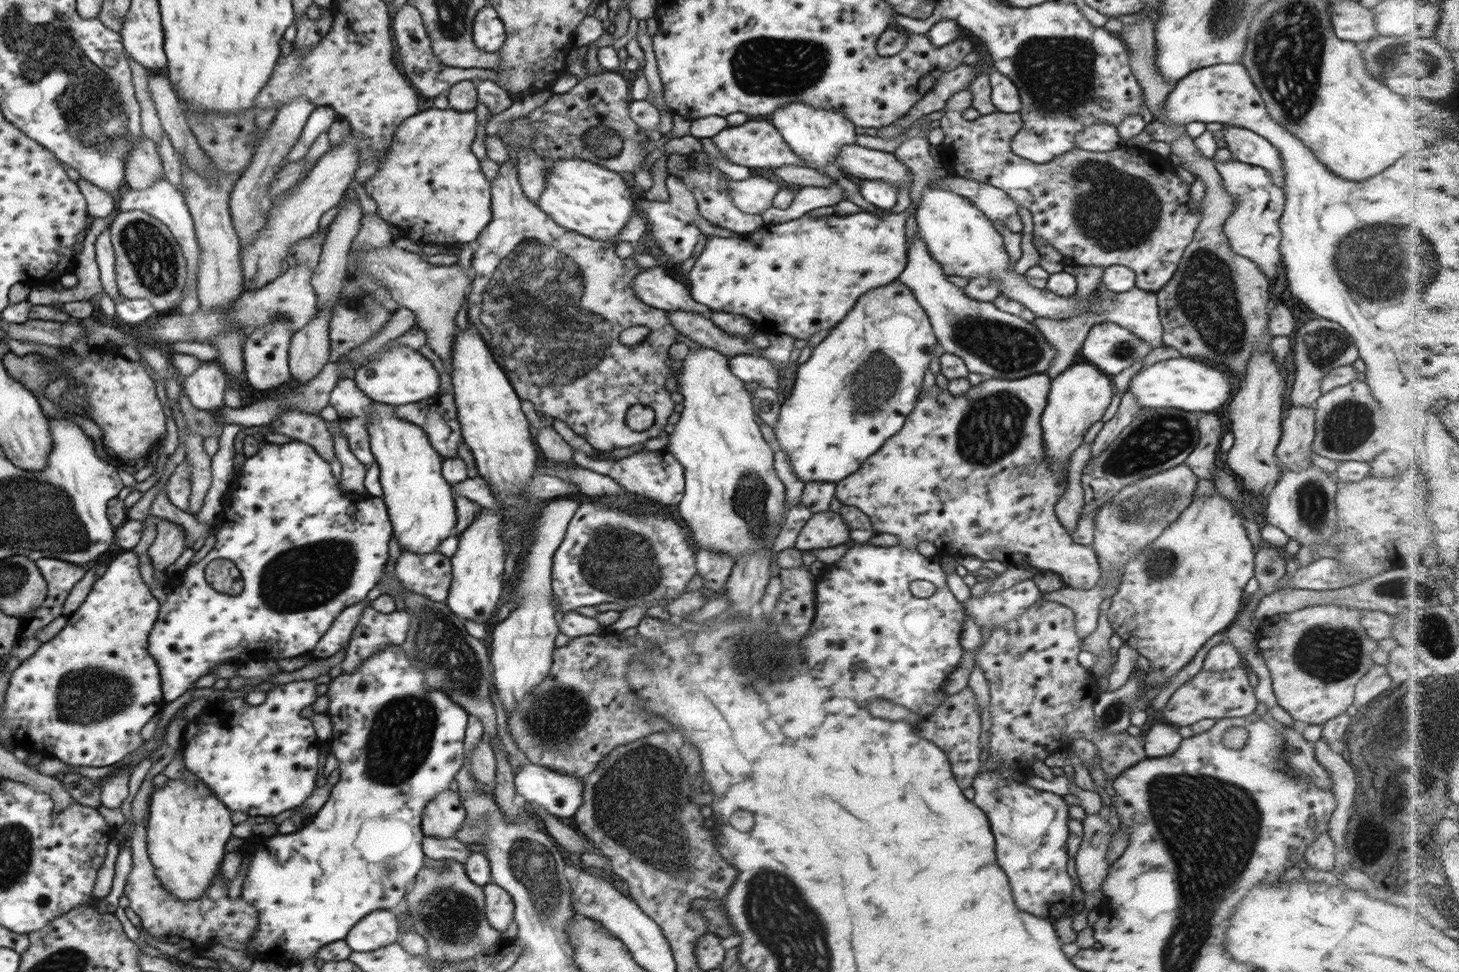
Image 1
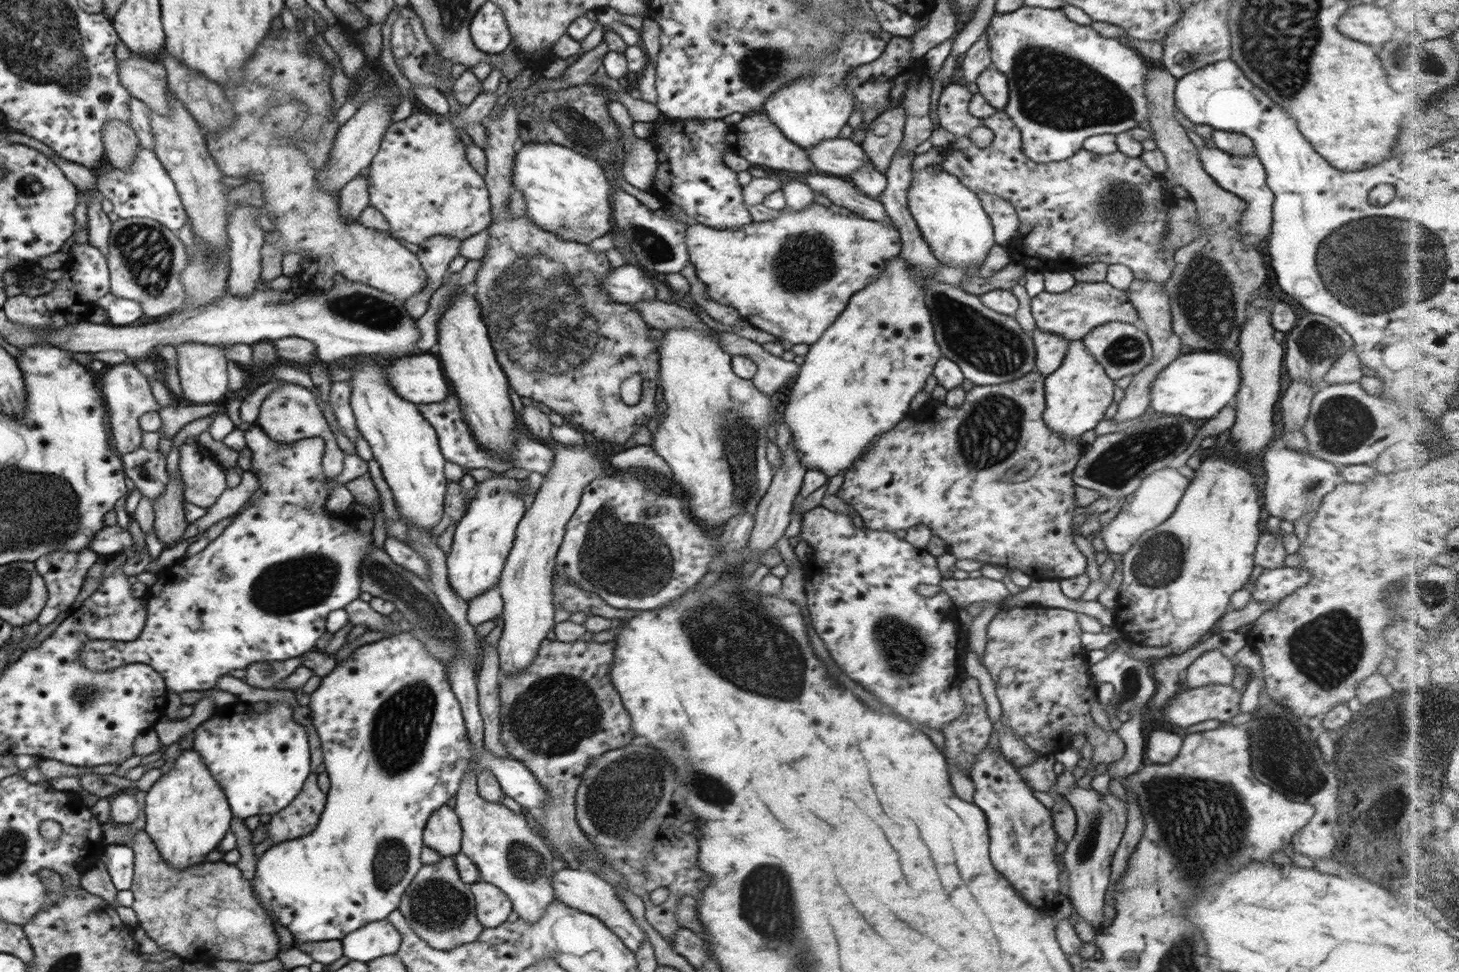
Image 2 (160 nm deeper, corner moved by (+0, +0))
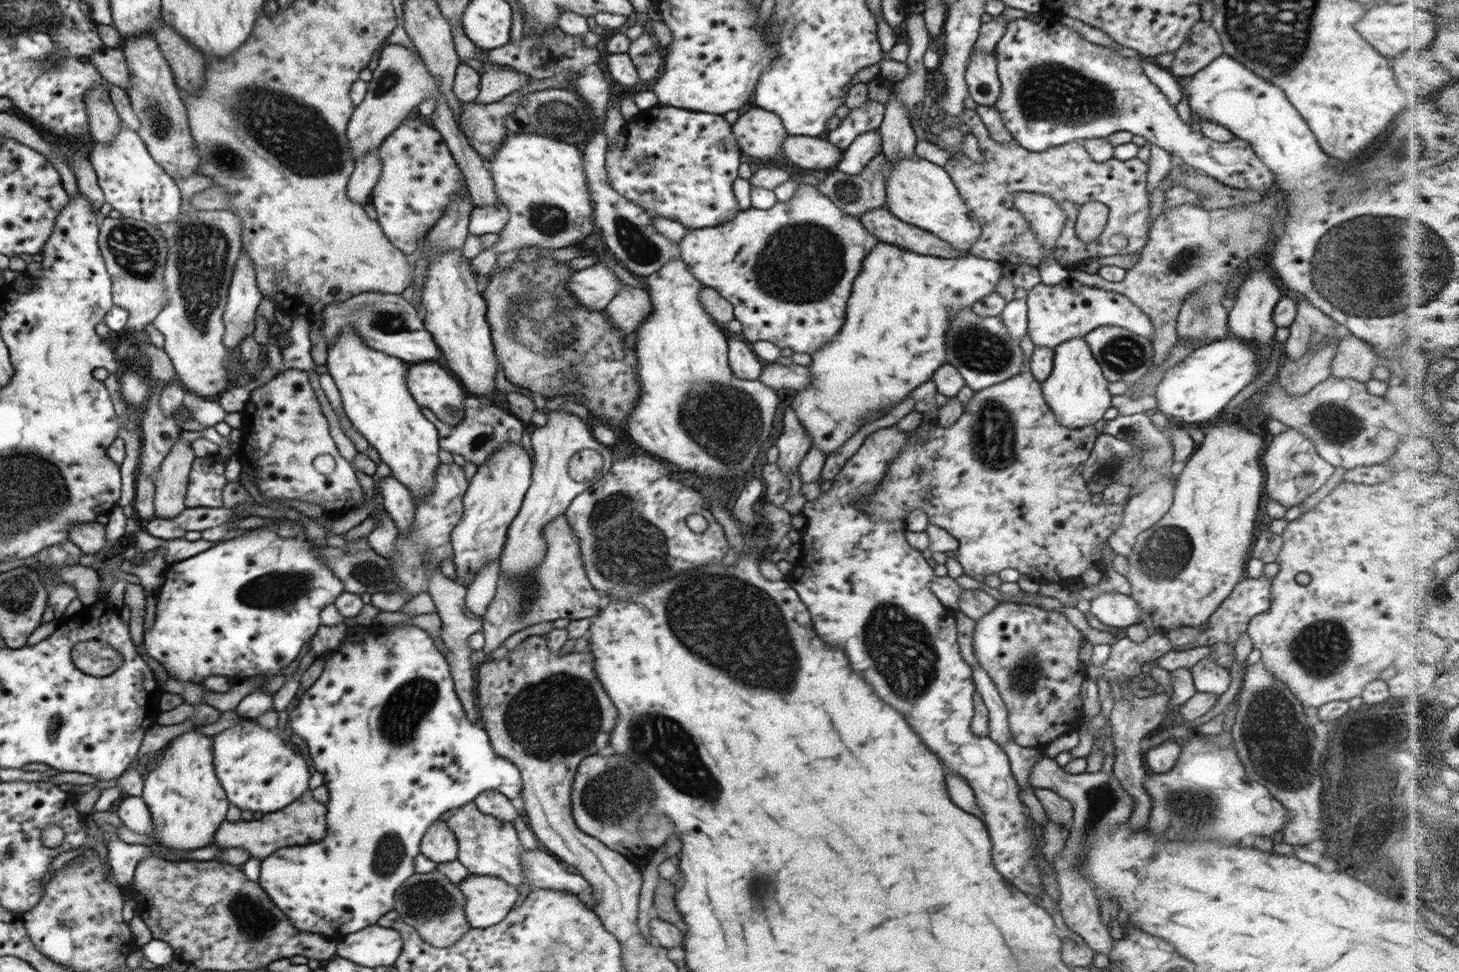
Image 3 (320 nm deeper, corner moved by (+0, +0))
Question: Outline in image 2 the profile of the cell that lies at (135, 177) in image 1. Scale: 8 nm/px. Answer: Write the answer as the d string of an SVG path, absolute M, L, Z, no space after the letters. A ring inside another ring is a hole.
M108 119L102 140L107 146L109 166L118 170L132 170L136 153L142 148L132 127L123 120Z

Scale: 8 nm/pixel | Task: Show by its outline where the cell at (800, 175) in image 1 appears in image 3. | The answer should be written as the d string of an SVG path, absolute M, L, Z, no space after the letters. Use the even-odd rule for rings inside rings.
M884 205L864 213L859 220L868 232L878 236L882 243L893 244L903 249L910 249L912 252L920 253L924 256L937 256L940 258L958 258L963 256L959 250L955 250L951 244L944 242L941 238L930 234L930 232L904 223L900 219L896 219Z

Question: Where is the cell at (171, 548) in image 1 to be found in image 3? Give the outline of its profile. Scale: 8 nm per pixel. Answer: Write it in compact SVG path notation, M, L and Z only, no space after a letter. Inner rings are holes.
M180 438L173 442L170 454L154 477L156 518L173 519L186 508L185 496L194 458L190 442Z

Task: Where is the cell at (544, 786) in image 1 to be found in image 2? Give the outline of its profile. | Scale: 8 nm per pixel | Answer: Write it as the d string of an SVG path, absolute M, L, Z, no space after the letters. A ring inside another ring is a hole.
M400 632L391 638L382 639L372 644L366 644L356 648L346 660L338 663L337 666L328 674L322 677L320 685L310 696L310 705L312 724L318 742L322 748L322 753L326 765L326 773L329 773L330 788L327 793L327 801L320 815L316 828L302 838L294 840L286 840L269 846L262 856L257 860L255 868L255 877L252 878L253 890L260 895L260 904L271 910L282 926L285 926L294 934L296 944L302 942L315 943L325 940L342 940L346 935L366 926L370 922L384 920L392 912L398 910L401 896L404 894L416 873L423 867L421 861L421 850L423 843L423 830L427 820L432 816L435 810L444 806L452 798L455 798L459 791L460 783L463 782L464 773L468 767L472 767L476 774L480 771L490 771L501 786L502 792L524 806L524 808L541 808L548 800L549 794L547 790L536 780L536 777L530 773L530 770L511 757L500 758L494 756L490 749L485 746L477 753L471 751L471 740L469 739L465 720L461 712L461 706L456 696L451 690L451 684L447 678L444 678L444 665L440 660L436 660L434 656L428 654L428 650L424 648L424 644L414 638L414 635L408 632Z

